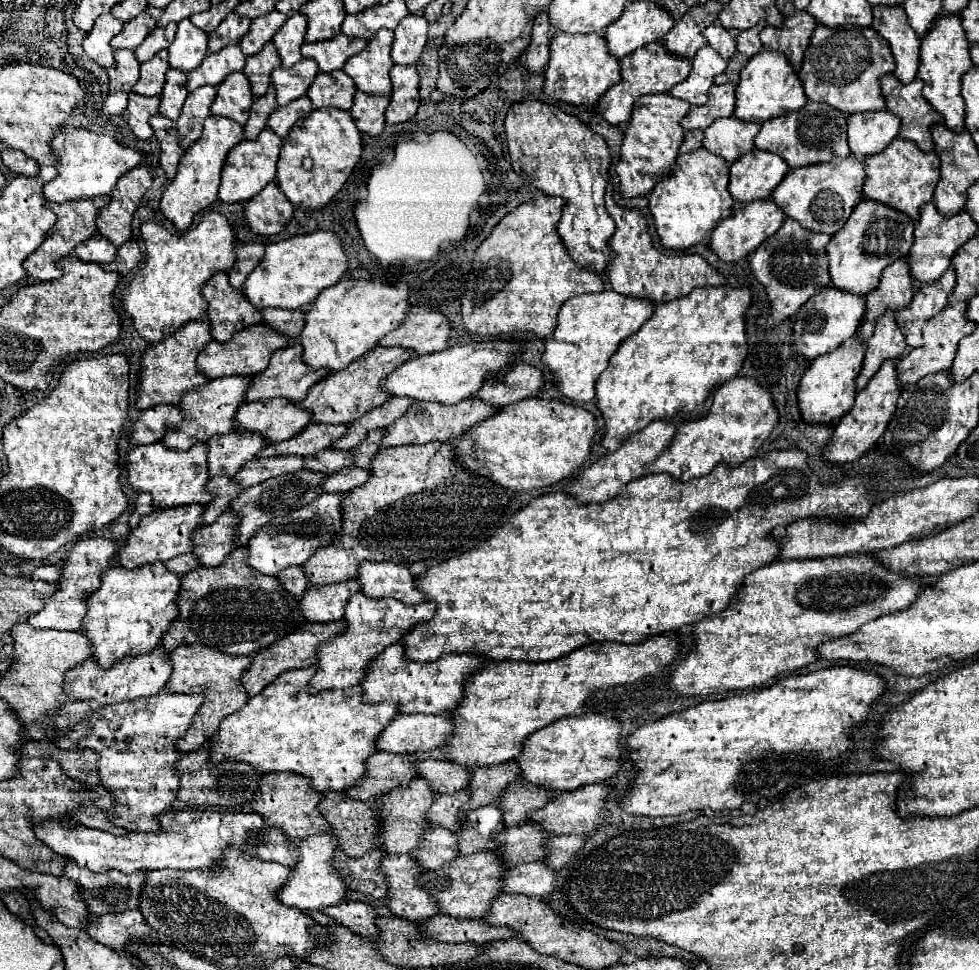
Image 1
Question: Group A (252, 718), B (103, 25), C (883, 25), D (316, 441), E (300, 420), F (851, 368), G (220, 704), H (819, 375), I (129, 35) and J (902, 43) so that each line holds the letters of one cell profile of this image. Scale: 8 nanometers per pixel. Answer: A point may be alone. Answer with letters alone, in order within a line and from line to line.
A
B
C J
D
E
F H
G
I

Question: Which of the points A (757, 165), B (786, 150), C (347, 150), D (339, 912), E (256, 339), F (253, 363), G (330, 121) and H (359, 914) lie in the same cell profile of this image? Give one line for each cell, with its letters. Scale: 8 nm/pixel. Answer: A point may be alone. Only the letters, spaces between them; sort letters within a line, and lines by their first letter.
A
B
C G
D H
E F

